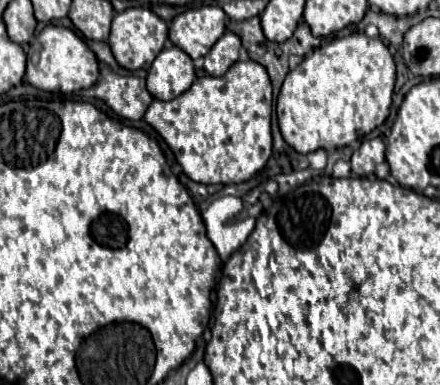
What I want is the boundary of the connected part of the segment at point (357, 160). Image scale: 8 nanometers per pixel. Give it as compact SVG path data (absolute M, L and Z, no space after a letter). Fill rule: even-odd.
M372 138L364 140L362 146L352 154L350 166L356 176L370 176L374 174L374 168L380 162L384 162L384 140Z

